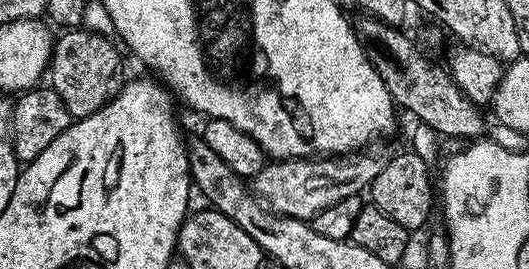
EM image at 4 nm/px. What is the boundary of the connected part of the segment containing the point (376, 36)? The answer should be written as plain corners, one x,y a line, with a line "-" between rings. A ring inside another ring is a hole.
373,18
357,21
358,39
362,41
366,56
388,86
395,105
406,112
411,112
419,124
432,126
439,137
451,136
461,142
474,142
483,135
486,120
481,116
479,105
473,104
458,89
445,67
432,64
397,27
381,23

